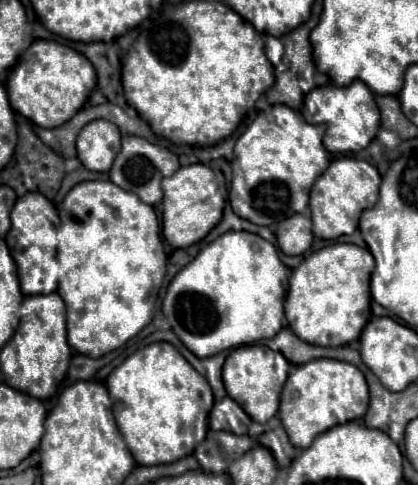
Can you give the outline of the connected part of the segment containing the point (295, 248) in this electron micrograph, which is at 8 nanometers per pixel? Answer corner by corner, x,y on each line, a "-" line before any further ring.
292,215
278,223
278,247
286,255
302,255
312,247
312,221
308,215

